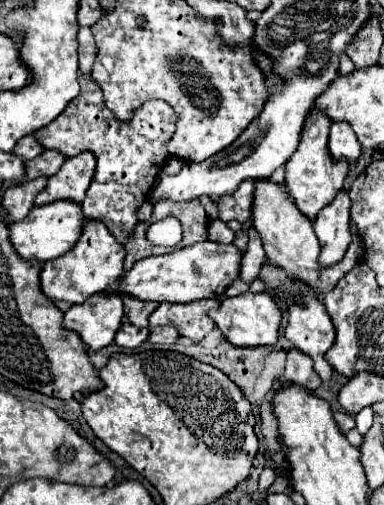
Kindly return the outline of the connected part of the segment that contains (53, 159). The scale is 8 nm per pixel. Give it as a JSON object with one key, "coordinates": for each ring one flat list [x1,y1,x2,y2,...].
{"coordinates":[[44,150,40,156,36,156,34,160,26,162,26,180,34,180,40,176,52,176,60,170,60,166,64,164,64,156,56,154,54,150]]}

